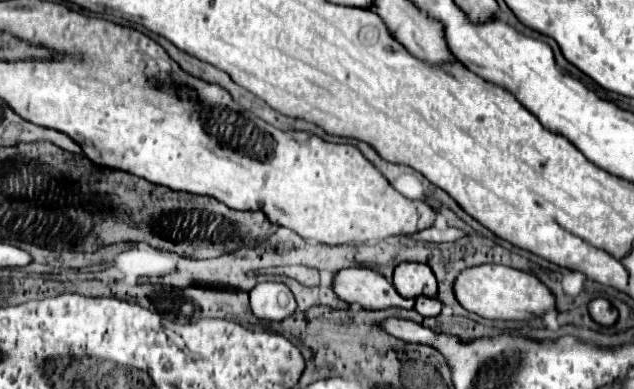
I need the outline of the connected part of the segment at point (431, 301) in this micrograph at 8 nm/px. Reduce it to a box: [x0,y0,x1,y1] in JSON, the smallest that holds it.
[415,296,443,316]

